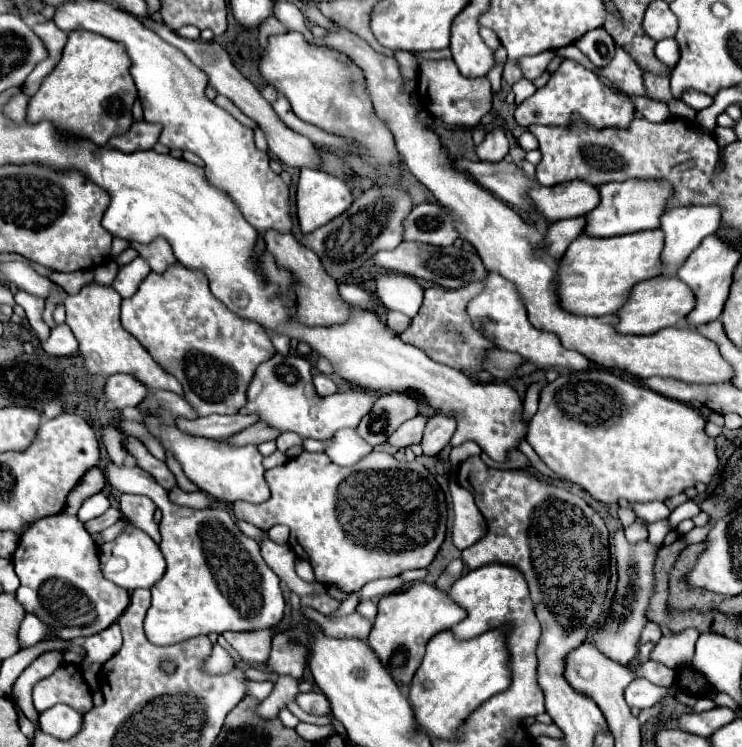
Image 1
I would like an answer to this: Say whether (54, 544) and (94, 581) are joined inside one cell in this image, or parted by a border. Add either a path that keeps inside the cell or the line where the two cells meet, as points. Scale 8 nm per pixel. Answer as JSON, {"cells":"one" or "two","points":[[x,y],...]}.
{"cells":"one","points":[[76,561]]}

